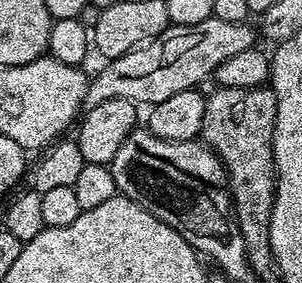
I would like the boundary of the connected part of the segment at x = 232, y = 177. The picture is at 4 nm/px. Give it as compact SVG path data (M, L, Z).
M273 87L218 88L206 96L201 139L210 145L226 167L228 187L234 201L234 218L247 242L270 239L274 205L274 119L276 94Z

